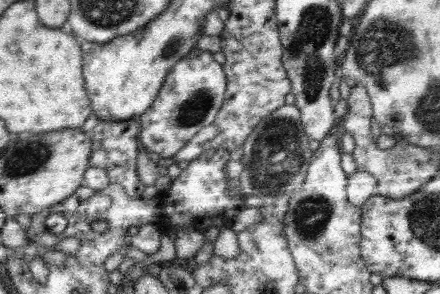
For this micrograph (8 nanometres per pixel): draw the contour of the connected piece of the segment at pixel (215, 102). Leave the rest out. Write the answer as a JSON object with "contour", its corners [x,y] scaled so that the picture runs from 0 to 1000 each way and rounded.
{"contour":[[[443,156],[425,190],[405,207],[389,238],[389,265],[380,265],[380,293],[370,293],[370,320],[352,333],[352,361],[334,374],[334,388],[311,401],[318,449],[314,486],[339,514],[355,517],[370,537],[389,537],[418,507],[461,435],[477,435],[511,344],[514,259],[502,218],[484,194],[484,180]]]}

